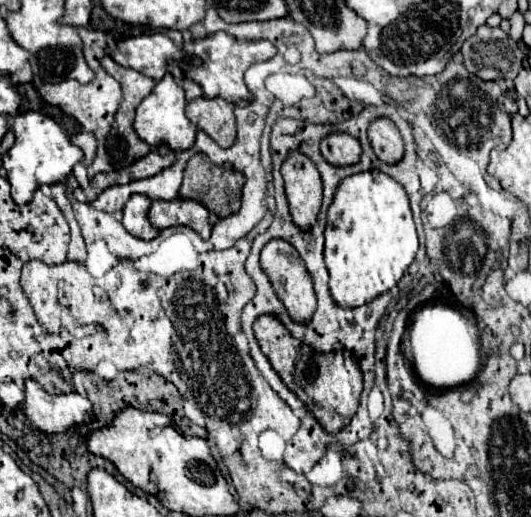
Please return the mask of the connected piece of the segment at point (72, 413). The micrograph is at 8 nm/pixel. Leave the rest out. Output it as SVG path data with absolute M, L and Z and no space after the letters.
M28 383L24 407L30 423L44 433L64 433L96 419L94 405L88 397L78 393L50 395L38 383Z

